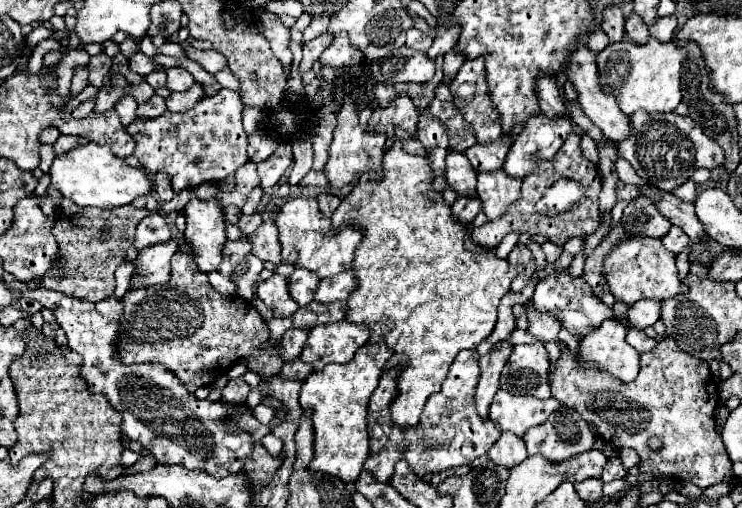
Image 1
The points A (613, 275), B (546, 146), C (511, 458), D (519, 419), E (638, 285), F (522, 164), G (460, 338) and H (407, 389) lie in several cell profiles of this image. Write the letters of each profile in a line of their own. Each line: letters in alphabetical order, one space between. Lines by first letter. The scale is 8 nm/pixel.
A E
B F
C
D
G H

